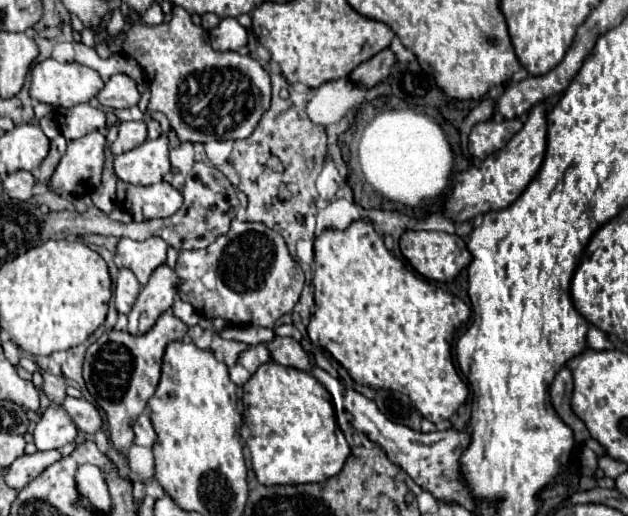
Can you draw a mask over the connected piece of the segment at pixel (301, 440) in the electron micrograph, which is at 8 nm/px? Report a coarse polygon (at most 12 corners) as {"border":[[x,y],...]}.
{"border":[[264,363],[242,387],[262,485],[322,483],[350,455],[330,393]]}

